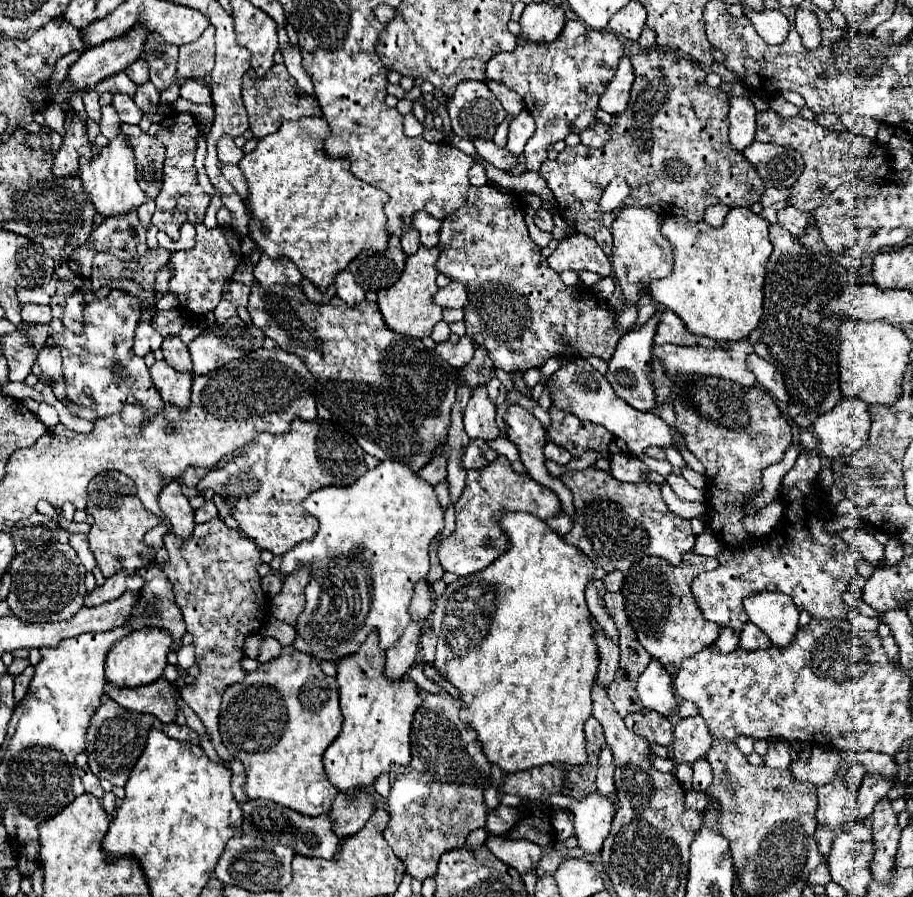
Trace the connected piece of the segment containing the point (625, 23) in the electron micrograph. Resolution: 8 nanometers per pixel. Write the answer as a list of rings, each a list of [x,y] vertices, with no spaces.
[[[630,1],[624,9],[620,9],[608,23],[608,29],[626,39],[638,39],[642,27],[646,25],[646,9],[638,1]]]

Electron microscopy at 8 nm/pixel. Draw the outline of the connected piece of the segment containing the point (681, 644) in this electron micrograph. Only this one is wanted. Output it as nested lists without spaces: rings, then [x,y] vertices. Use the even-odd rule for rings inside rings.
[[[688,551],[684,555],[684,563],[672,567],[664,563],[664,559],[644,557],[640,563],[634,563],[624,577],[624,607],[626,615],[638,635],[640,645],[664,665],[670,675],[678,673],[678,667],[684,659],[696,655],[702,647],[712,645],[718,639],[720,625],[704,619],[704,613],[696,605],[692,595],[692,579],[704,571],[712,571],[718,567],[716,557],[700,557]]]

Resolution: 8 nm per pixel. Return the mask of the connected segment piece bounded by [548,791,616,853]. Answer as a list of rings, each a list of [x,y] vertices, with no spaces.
[[[594,791],[582,799],[570,799],[566,795],[552,795],[548,799],[554,807],[568,809],[576,815],[576,837],[586,853],[598,853],[610,831],[610,823],[616,815],[616,805],[608,795]]]

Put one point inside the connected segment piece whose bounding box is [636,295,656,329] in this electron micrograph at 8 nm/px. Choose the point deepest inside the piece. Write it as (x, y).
(647, 307)

